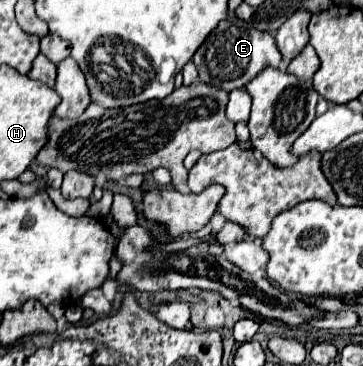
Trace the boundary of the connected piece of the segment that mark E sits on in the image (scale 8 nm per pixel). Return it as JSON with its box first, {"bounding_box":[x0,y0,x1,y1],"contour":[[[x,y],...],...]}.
{"bounding_box":[192,17,280,91],"contour":[[[232,17],[220,23],[220,27],[212,31],[212,35],[208,35],[208,39],[200,47],[200,51],[196,51],[192,61],[198,69],[198,79],[202,83],[232,91],[244,87],[244,83],[254,79],[262,69],[278,67],[280,51],[276,49],[276,41],[268,31],[256,31],[254,27],[248,27],[248,23]]]}

